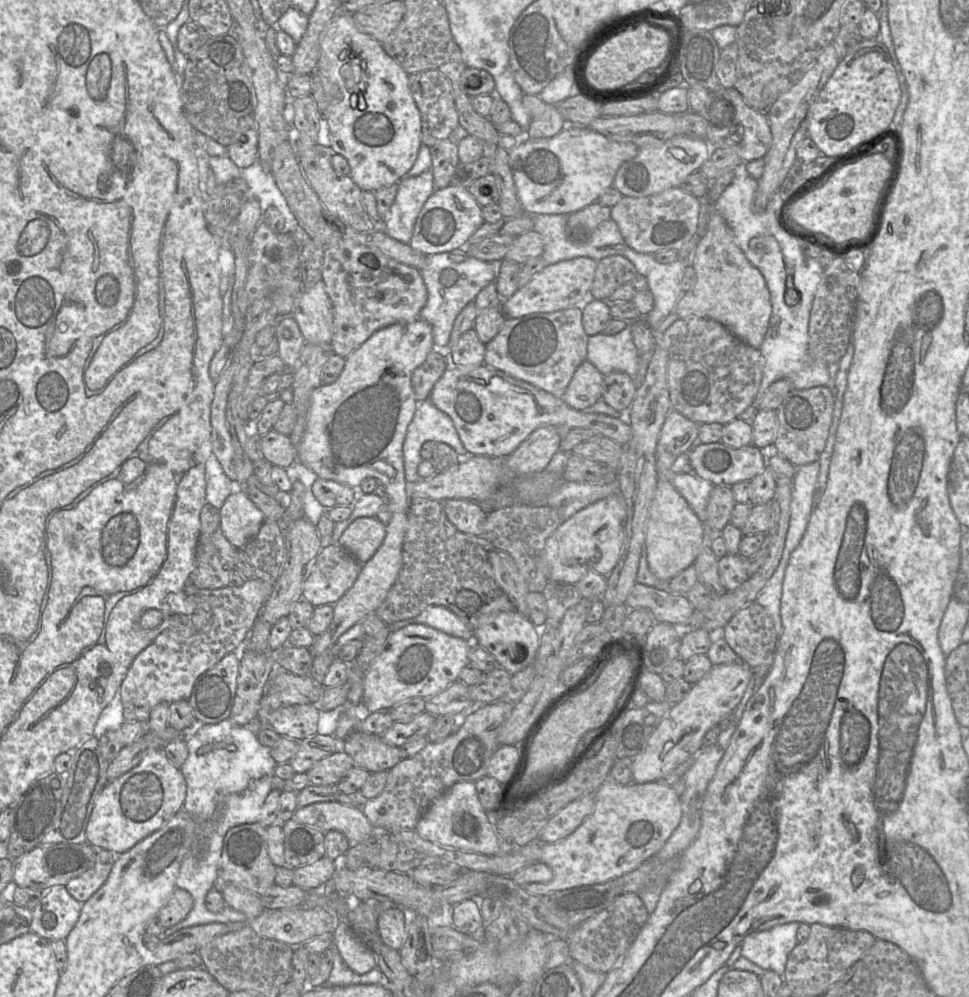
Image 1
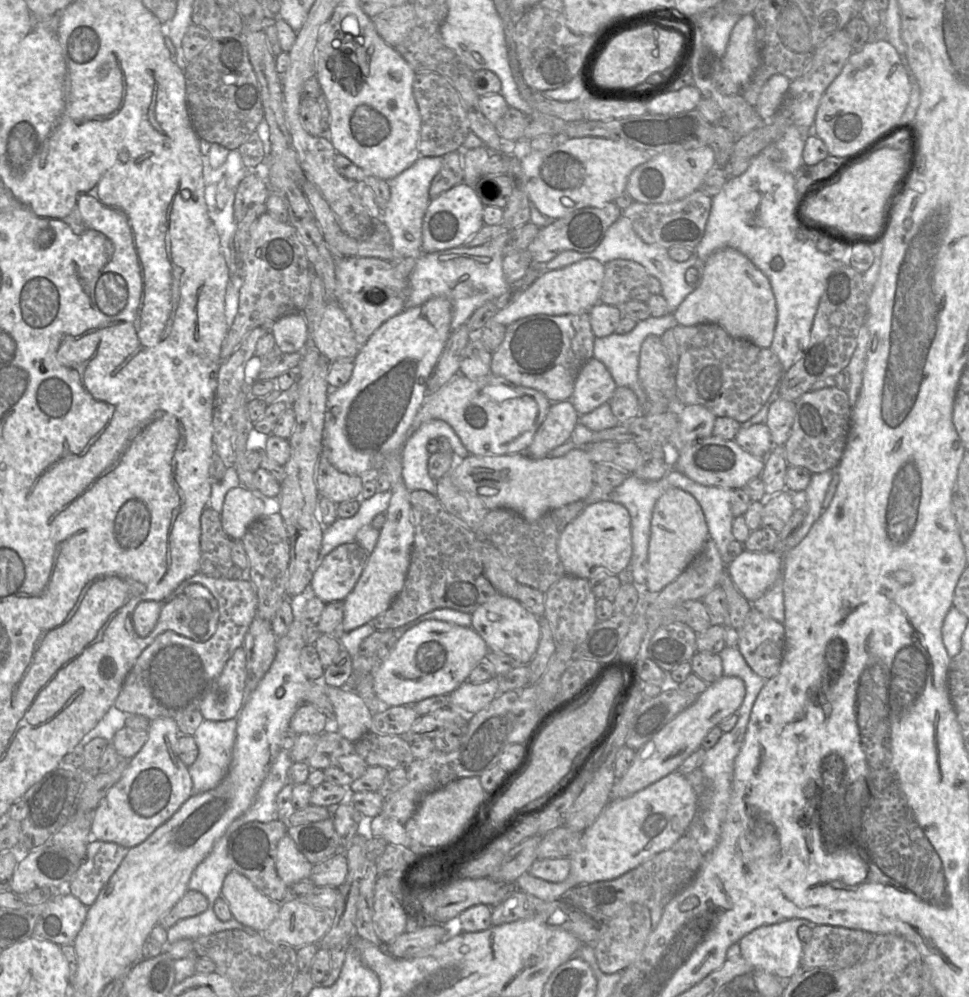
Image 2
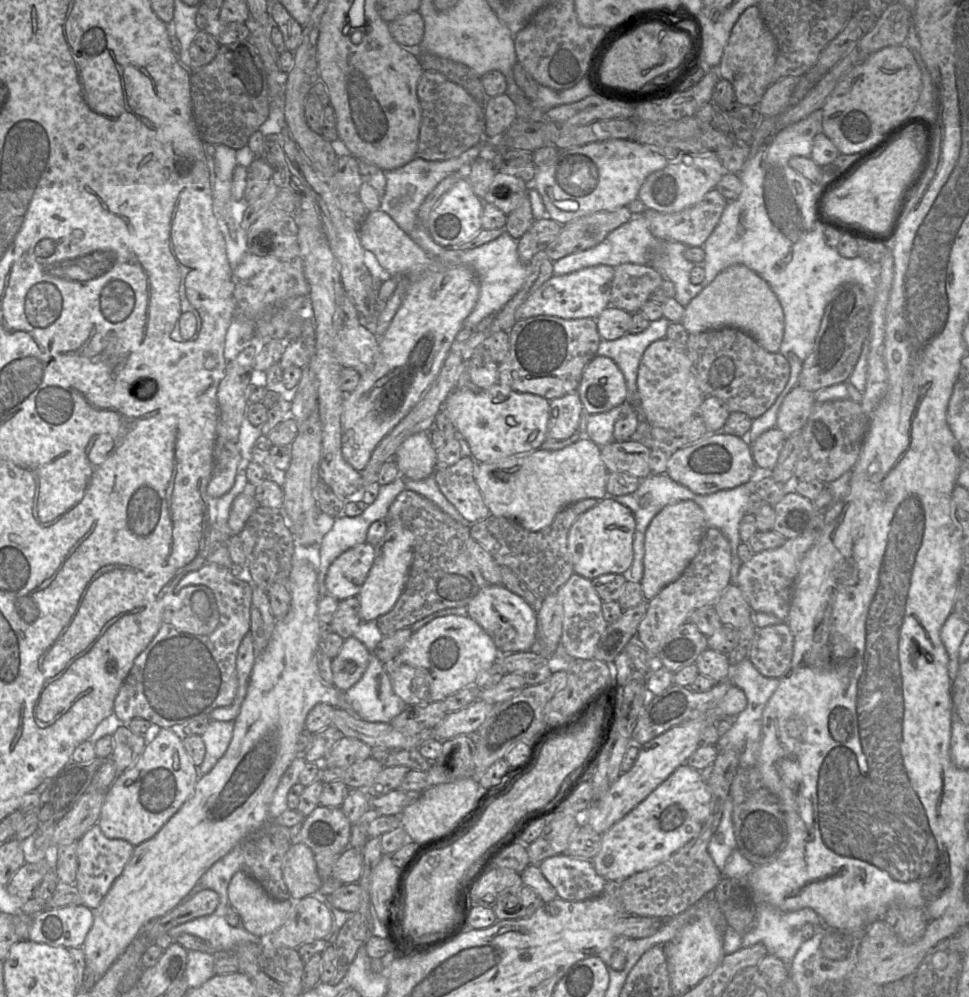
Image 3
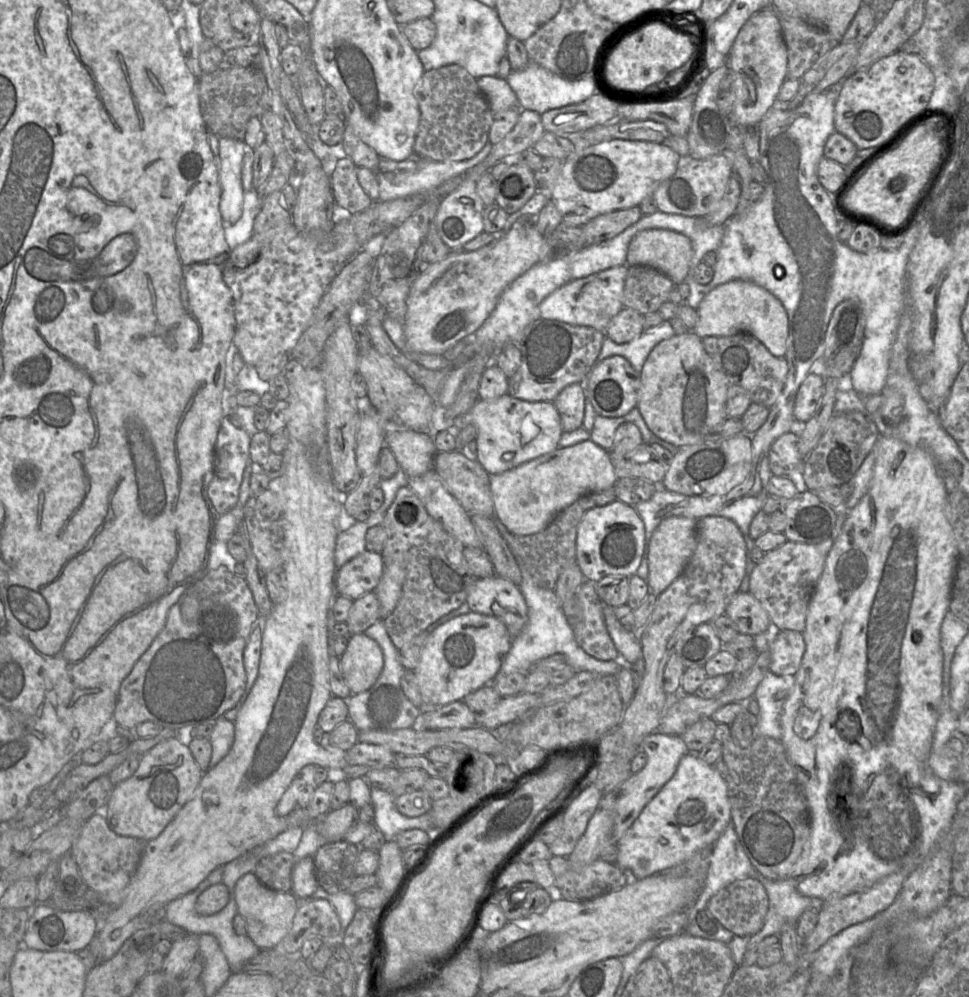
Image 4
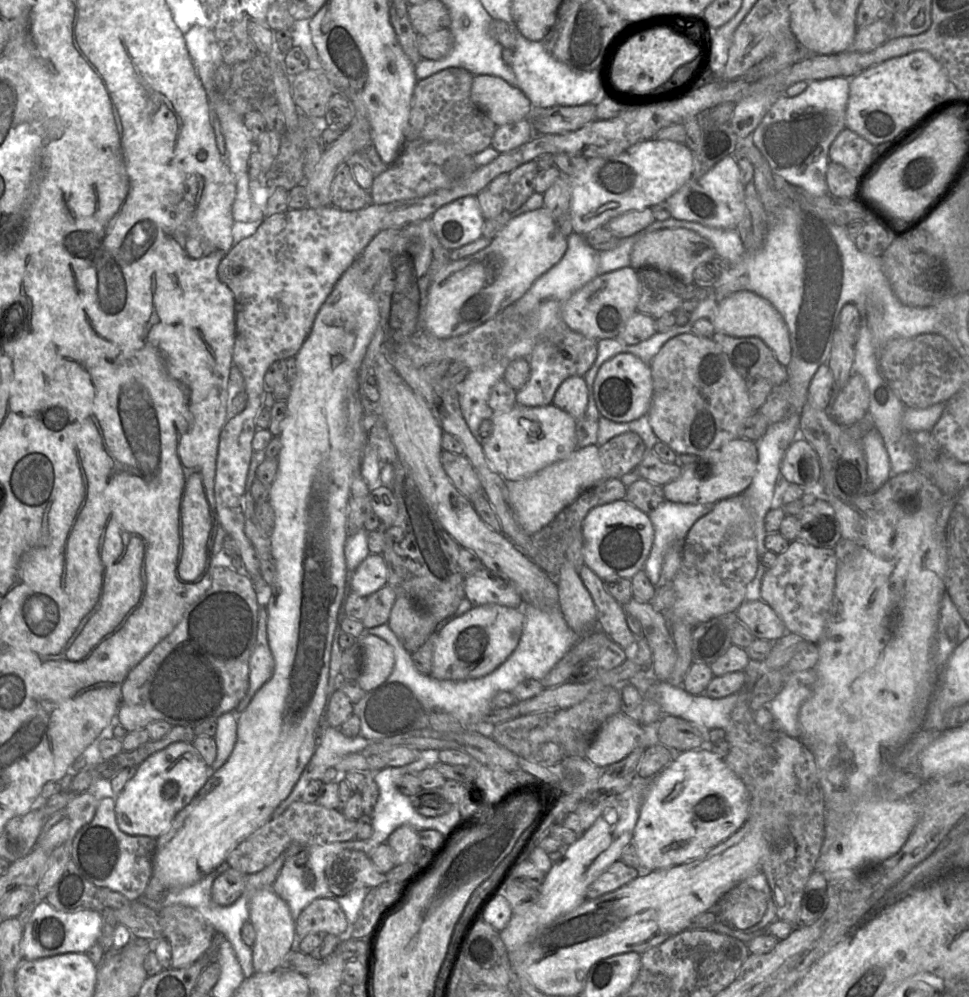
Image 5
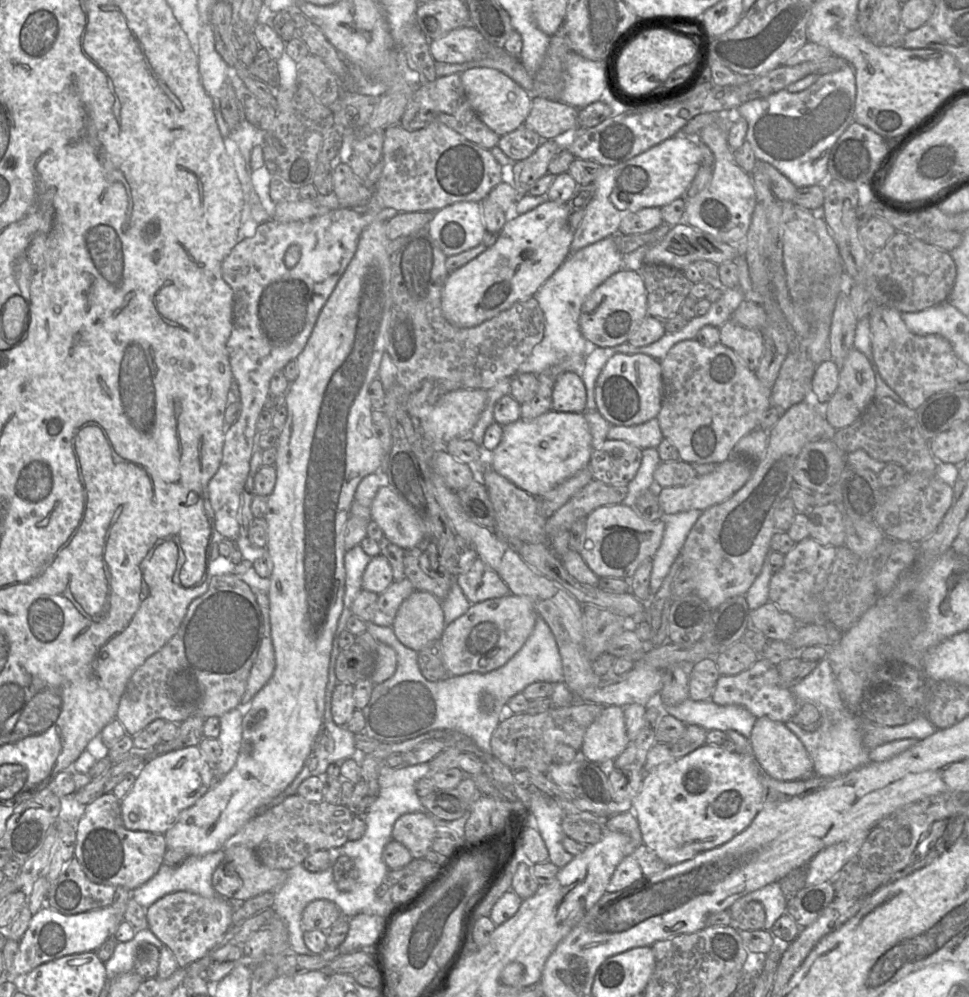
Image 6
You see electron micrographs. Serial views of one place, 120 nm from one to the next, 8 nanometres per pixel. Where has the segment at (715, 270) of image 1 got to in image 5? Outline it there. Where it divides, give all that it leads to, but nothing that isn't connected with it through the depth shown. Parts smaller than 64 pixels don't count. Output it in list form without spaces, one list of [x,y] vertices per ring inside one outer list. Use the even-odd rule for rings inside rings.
[[[738,291],[724,298],[714,317],[709,319],[714,331],[733,337],[759,337],[774,353],[778,362],[787,366],[791,360],[788,327],[775,307],[765,298],[751,291]]]

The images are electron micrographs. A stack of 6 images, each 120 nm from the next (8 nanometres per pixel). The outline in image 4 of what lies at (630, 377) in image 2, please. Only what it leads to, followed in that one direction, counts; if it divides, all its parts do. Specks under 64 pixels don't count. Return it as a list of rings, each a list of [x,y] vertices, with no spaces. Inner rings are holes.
[[[665,320],[660,325],[644,331],[627,343],[615,343],[609,337],[605,337],[595,365],[607,357],[620,355],[625,357],[633,368],[640,373],[652,349],[661,341],[675,335],[670,322]]]

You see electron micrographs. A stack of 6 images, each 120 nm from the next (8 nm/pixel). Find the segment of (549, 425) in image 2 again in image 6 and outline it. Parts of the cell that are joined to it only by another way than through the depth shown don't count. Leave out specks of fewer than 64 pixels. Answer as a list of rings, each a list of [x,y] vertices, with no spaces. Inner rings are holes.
[[[565,371],[555,380],[552,392],[552,410],[585,413],[587,391],[581,376]]]

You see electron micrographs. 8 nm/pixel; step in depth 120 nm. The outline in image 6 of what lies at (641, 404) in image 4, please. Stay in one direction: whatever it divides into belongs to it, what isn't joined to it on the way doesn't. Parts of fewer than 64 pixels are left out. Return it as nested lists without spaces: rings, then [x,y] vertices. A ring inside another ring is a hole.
[[[696,339],[676,343],[660,360],[663,381],[661,410],[657,420],[663,437],[678,450],[687,463],[720,464],[733,456],[733,449],[748,433],[759,429],[763,414],[771,407],[771,389],[765,387],[737,354],[721,343],[706,347]]]

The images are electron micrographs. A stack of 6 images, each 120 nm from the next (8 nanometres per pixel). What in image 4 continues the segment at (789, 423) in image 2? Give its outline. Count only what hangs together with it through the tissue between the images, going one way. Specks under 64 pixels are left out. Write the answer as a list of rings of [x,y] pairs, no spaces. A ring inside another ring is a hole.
[[[814,372],[809,373],[802,382],[796,395],[794,416],[799,422],[813,417],[825,393],[825,379]]]

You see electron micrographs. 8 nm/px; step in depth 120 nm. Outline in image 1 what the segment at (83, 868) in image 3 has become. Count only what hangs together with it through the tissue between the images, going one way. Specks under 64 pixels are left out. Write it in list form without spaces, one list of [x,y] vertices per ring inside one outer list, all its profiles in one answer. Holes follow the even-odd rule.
[[[97,849],[95,865],[83,874],[72,878],[65,885],[69,894],[80,903],[85,903],[106,882],[116,855],[105,849]]]

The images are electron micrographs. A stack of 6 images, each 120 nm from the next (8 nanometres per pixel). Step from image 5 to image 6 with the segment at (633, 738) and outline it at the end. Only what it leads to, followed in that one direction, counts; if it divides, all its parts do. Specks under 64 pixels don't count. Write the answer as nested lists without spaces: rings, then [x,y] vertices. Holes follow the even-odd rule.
[[[606,705],[588,727],[581,754],[595,764],[620,756],[629,744],[623,708]]]

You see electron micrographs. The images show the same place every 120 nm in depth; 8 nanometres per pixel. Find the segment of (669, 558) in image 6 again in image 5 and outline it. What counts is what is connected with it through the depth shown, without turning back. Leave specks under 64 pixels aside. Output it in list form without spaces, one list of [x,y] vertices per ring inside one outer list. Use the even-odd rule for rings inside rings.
[[[664,500],[648,514],[654,527],[653,545],[644,564],[644,572],[652,585],[661,584],[664,557],[675,543],[683,543],[693,524],[709,513],[715,504],[684,504]]]

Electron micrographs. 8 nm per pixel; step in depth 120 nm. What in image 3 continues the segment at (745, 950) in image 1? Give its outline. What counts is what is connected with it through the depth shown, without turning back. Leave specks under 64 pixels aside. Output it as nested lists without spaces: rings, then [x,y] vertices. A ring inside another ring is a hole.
[[[767,903],[757,904],[754,927],[742,935],[742,946],[762,943],[768,954],[790,964],[804,940],[800,927],[807,922],[824,925],[811,908],[782,911]]]

